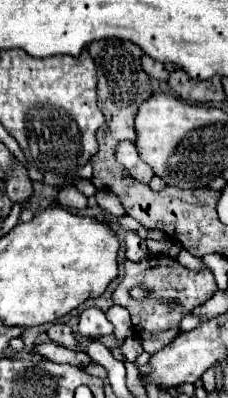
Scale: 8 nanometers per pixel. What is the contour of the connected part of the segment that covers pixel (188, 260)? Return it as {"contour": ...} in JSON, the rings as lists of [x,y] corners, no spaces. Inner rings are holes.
{"contour":[[[184,248],[180,249],[176,260],[189,270],[201,270],[202,268],[205,268],[204,264],[202,264],[202,261],[199,258],[193,256]]]}

